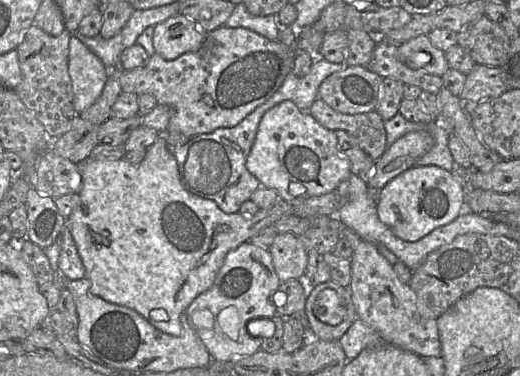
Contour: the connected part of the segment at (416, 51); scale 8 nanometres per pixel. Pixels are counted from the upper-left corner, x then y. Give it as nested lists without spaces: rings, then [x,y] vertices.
[[[427,35],[411,38],[398,46],[398,58],[418,74],[441,77],[449,69],[445,52],[433,46]]]

